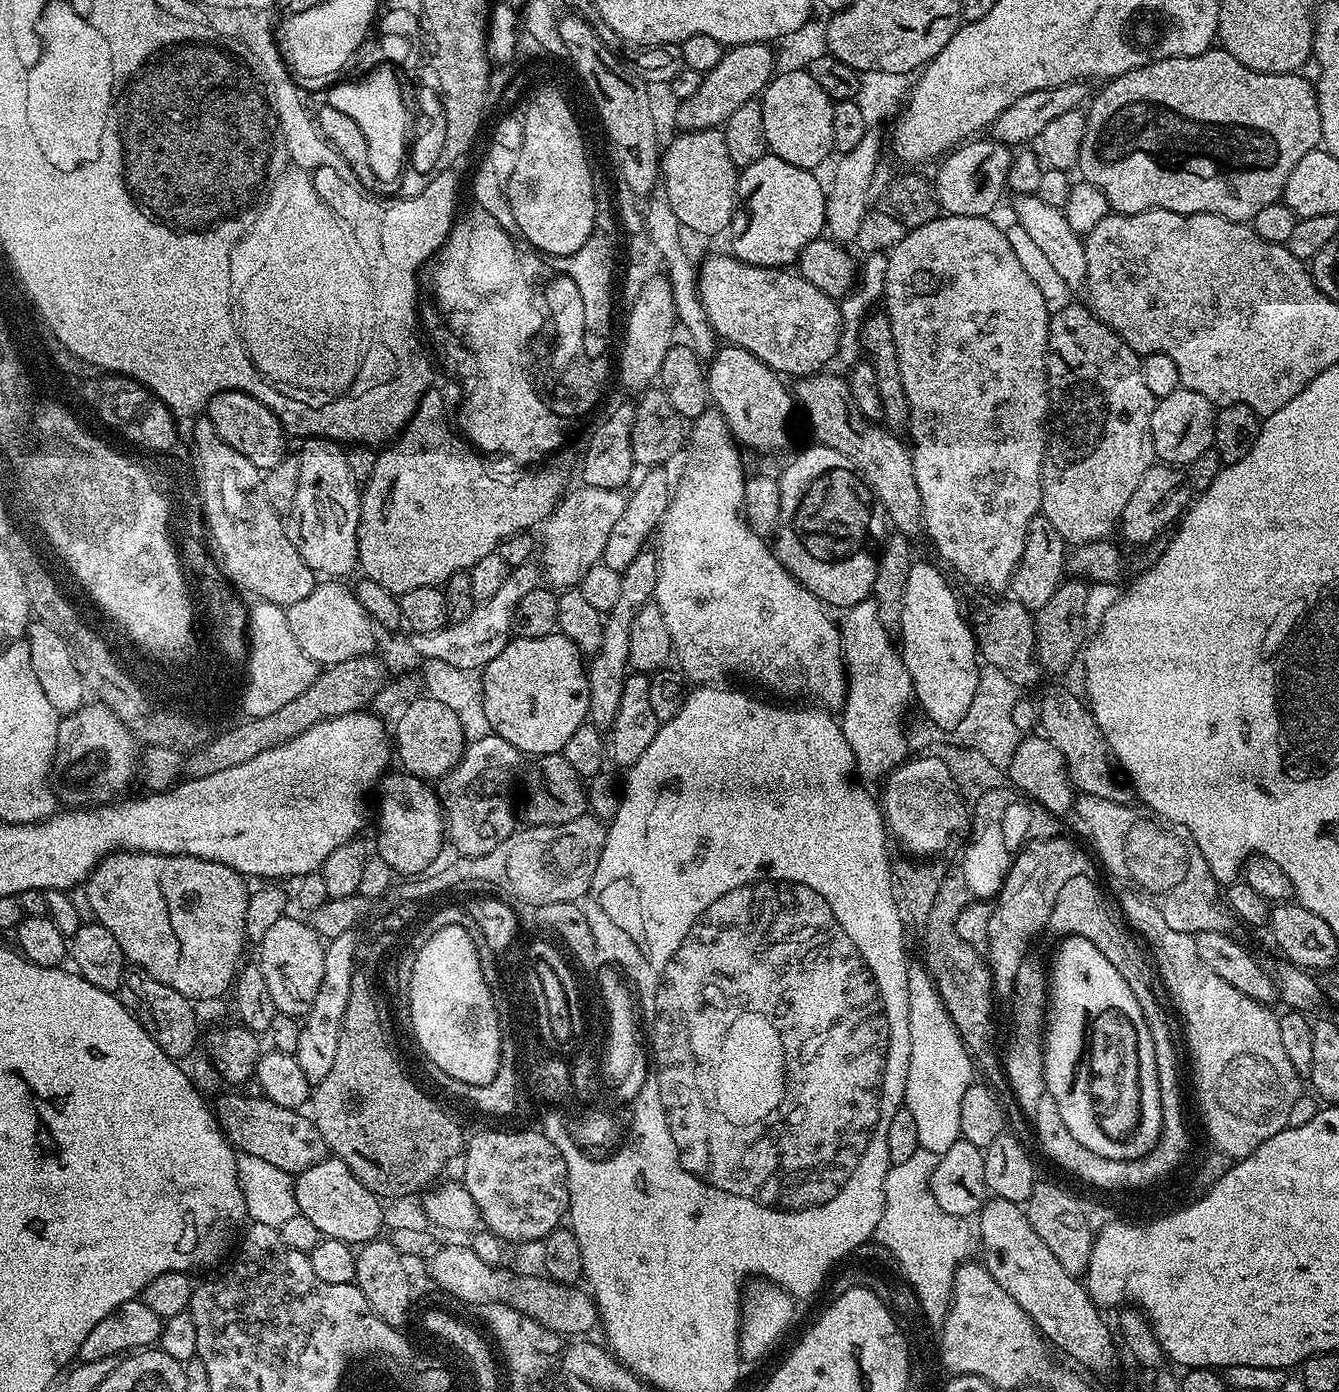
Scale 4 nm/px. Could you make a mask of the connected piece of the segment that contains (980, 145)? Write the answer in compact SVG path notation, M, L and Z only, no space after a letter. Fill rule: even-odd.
M984 138L969 139L939 161L941 164L934 175L934 187L941 209L947 215L991 217L1000 195L1006 192L1013 149L1006 144L997 144L991 138L980 139Z

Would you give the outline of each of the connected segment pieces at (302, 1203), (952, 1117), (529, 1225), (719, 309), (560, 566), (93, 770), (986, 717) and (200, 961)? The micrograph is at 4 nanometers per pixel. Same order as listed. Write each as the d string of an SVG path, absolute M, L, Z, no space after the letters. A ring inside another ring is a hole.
M326 1158L310 1166L310 1170L299 1173L294 1181L297 1213L310 1218L321 1237L363 1246L381 1235L380 1228L385 1227L381 1197L362 1186L346 1162Z
M920 962L909 963L906 978L906 994L910 1010L910 1066L906 1074L906 1090L903 1107L910 1110L914 1123L918 1126L918 1142L922 1148L937 1154L950 1150L954 1142L961 1139L960 1123L962 1122L962 1098L974 1082L974 1063L969 1056L968 1048L959 1036L959 1032L950 1018L944 1005L944 999L936 989L936 982L928 973L927 967Z
M526 1129L513 1130L507 1136L482 1134L474 1138L470 1156L462 1157L462 1165L468 1170L468 1176L460 1176L460 1180L476 1202L483 1225L509 1244L543 1240L559 1227L568 1211L569 1184L565 1159L558 1154L556 1146L548 1138Z
M731 254L699 261L700 297L712 328L721 341L754 354L781 377L814 376L833 363L840 337L840 305L795 271L743 264Z
M584 484L565 491L552 515L544 521L544 564L542 572L549 585L568 590L579 585L590 566L601 563L606 550L606 538L614 530L614 522L626 510L627 495L619 488L599 488Z
M84 702L76 712L65 715L58 726L56 752L52 756L51 775L54 777L54 792L64 806L95 806L115 801L128 788L136 776L136 748L138 741L132 732L104 704Z
M988 662L979 665L978 690L975 691L970 710L960 728L970 735L974 750L993 769L1006 770L1019 744L1020 729L1016 727L1012 718L1013 706L1019 698L1019 689L1010 682L1006 674Z
M113 852L96 865L82 891L90 898L90 910L94 910L96 915L95 923L106 926L106 930L114 934L114 939L118 942L118 946L122 946L124 959L129 965L135 966L148 976L153 976L158 982L166 982L170 990L178 990L178 994L182 994L187 1000L199 1002L199 1000L216 1000L224 991L227 993L233 987L238 965L241 963L240 951L243 950L244 944L246 945L244 923L250 888L244 884L247 884L245 877L230 866L222 866L218 862L210 862L197 856L163 856L157 852Z

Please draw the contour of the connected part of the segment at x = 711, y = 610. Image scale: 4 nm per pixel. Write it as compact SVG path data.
M709 410L702 413L694 421L690 428L690 448L692 453L688 456L688 461L684 464L684 473L680 477L675 477L672 490L672 501L668 504L668 509L664 515L658 529L658 540L660 538L660 548L658 547L658 582L656 583L656 594L654 603L662 610L662 618L666 618L666 630L670 630L672 639L672 651L675 663L679 671L683 672L689 681L700 686L712 686L717 682L724 682L727 676L737 676L740 680L753 680L756 684L761 684L764 688L769 688L772 692L777 692L780 696L805 696L805 701L815 702L825 710L843 709L844 699L848 693L848 677L844 671L844 642L841 629L831 620L829 609L821 604L820 599L806 586L802 586L789 572L778 562L775 551L747 524L746 513L744 511L744 482L746 471L744 464L740 461L741 449L737 441L728 430L728 423L724 417L716 410Z

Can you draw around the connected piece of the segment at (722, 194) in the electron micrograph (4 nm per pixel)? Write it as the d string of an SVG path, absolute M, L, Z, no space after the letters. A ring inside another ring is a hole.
M720 128L681 131L662 152L662 194L678 214L681 229L700 236L727 233L736 215L736 181L738 170L730 162L726 138ZM664 184L664 188L663 188Z

